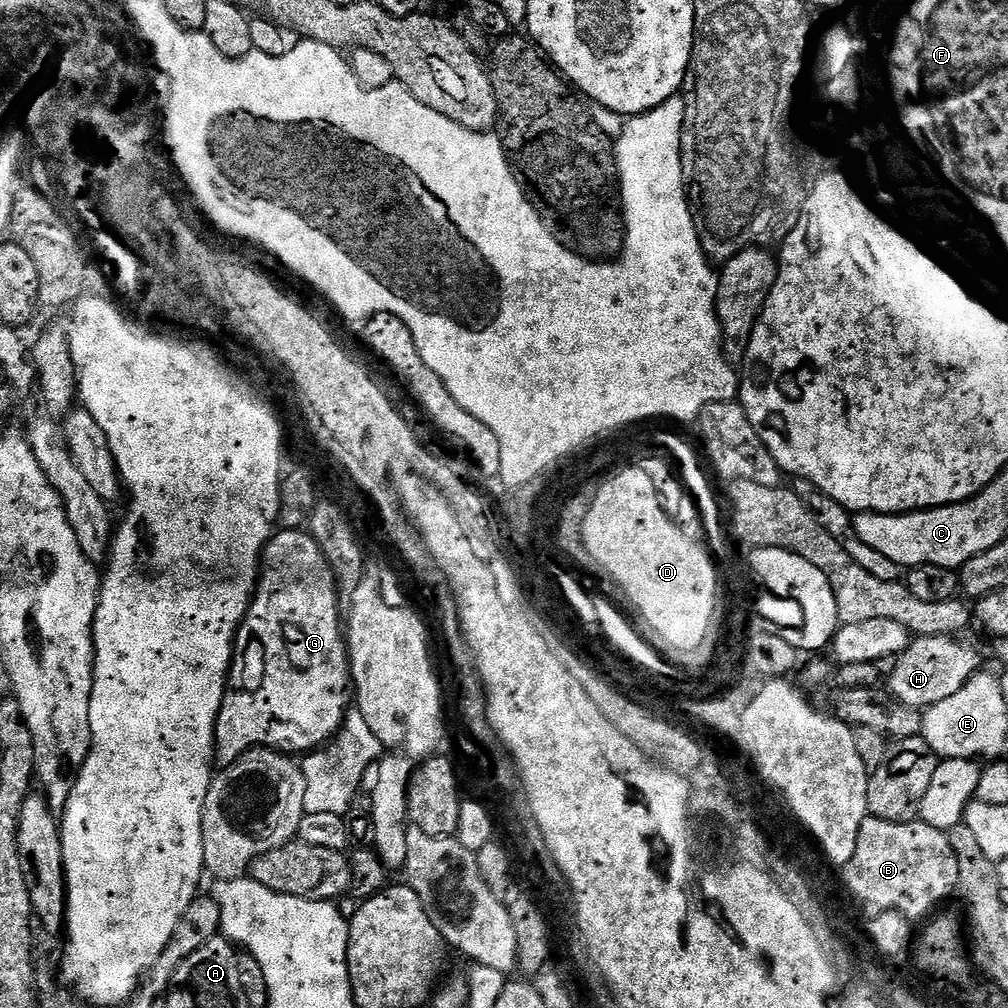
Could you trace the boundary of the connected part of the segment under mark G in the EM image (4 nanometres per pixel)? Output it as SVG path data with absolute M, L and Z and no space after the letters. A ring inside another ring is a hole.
M304 530L277 531L264 548L256 594L236 632L232 666L226 681L228 689L216 719L214 760L217 765L234 763L250 748L307 754L327 745L339 732L344 715L350 710L350 693L354 688L339 598L336 576L316 539Z

